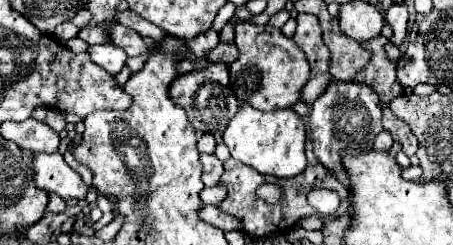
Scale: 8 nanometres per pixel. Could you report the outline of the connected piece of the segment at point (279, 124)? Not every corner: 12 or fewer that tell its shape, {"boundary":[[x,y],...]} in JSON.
{"boundary":[[240,105],[230,155],[262,175],[306,169],[306,127],[292,109]]}

